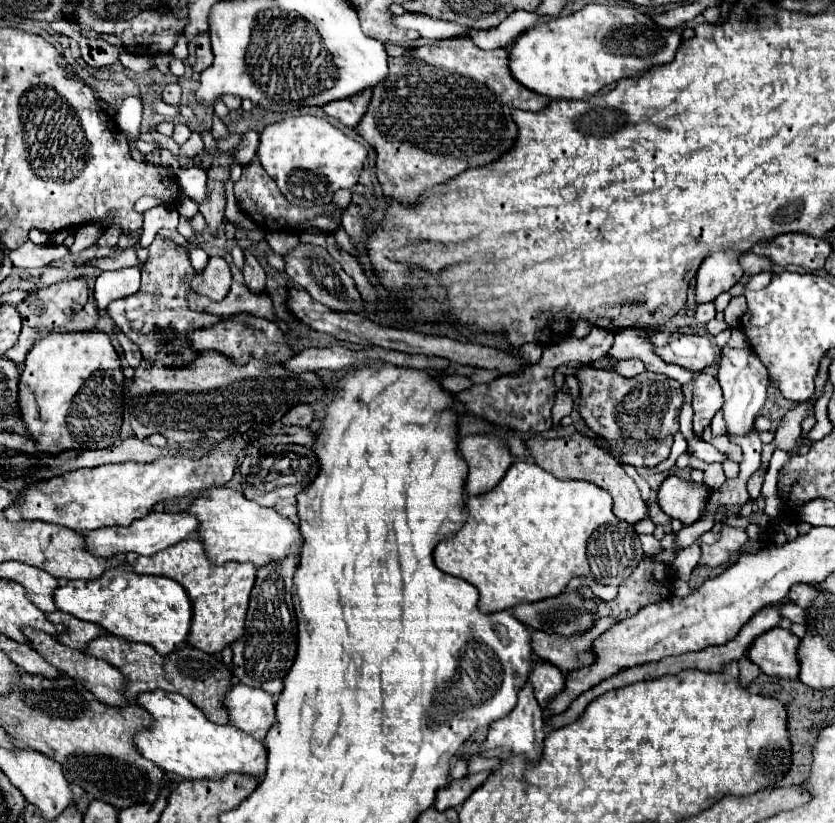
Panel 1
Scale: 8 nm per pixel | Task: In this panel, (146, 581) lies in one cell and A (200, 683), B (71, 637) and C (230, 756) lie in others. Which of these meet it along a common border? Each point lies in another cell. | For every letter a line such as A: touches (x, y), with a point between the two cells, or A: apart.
A: touches (144, 642)
B: touches (81, 619)
C: apart

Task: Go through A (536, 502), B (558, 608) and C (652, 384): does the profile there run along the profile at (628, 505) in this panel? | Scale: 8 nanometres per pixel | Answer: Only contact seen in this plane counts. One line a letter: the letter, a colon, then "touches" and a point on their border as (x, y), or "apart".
A: touches (589, 482)
B: apart
C: touches (616, 458)

